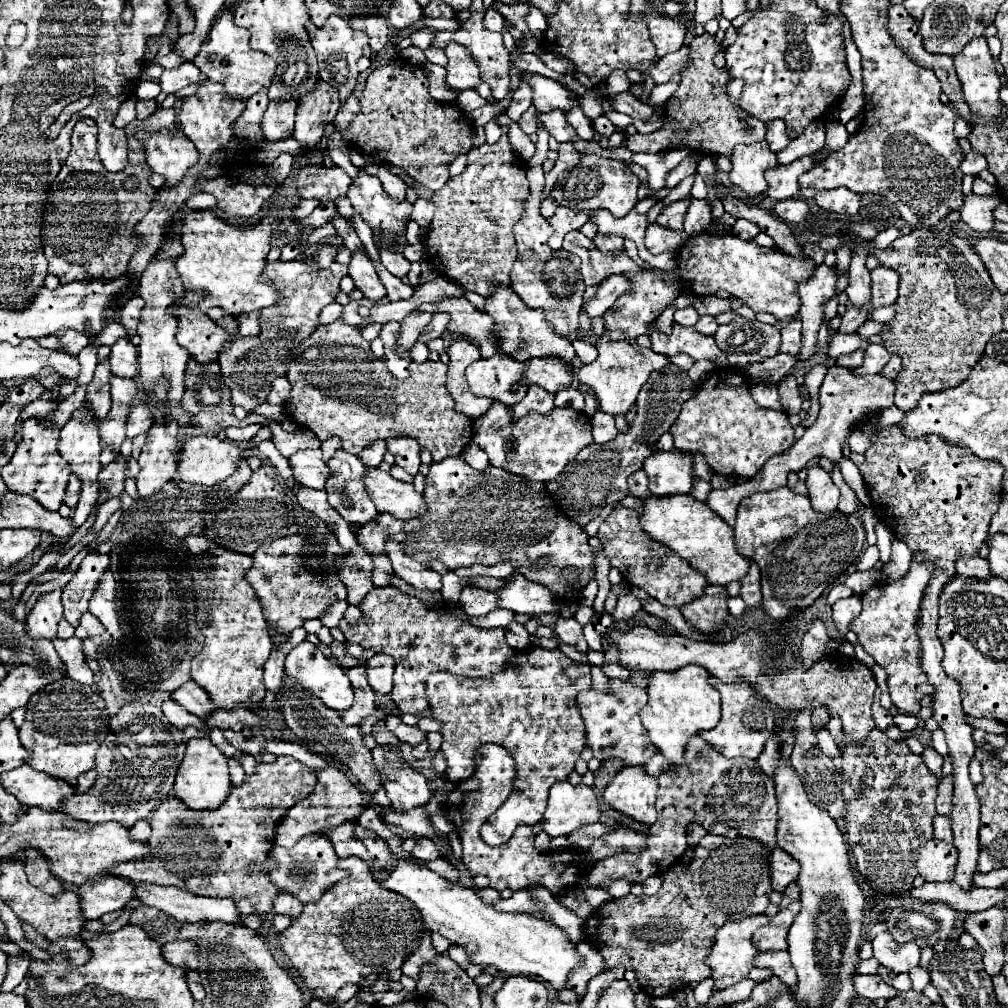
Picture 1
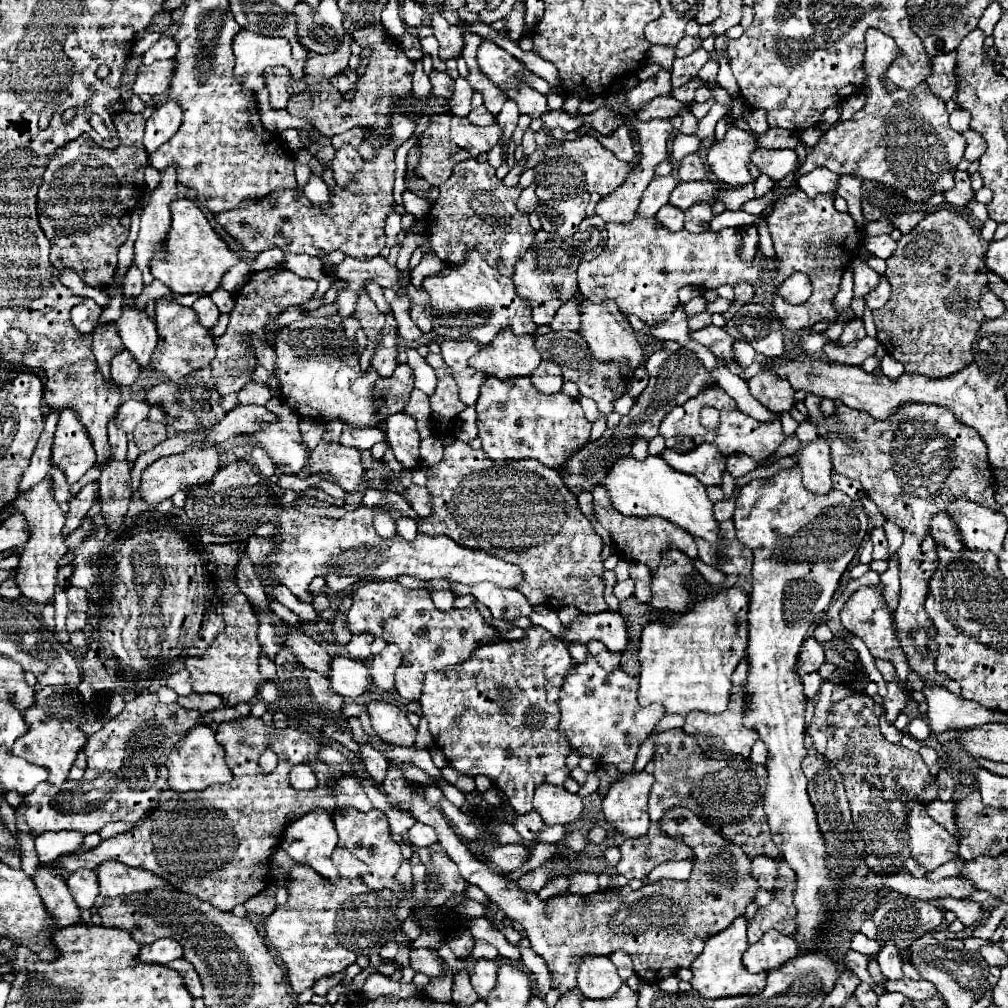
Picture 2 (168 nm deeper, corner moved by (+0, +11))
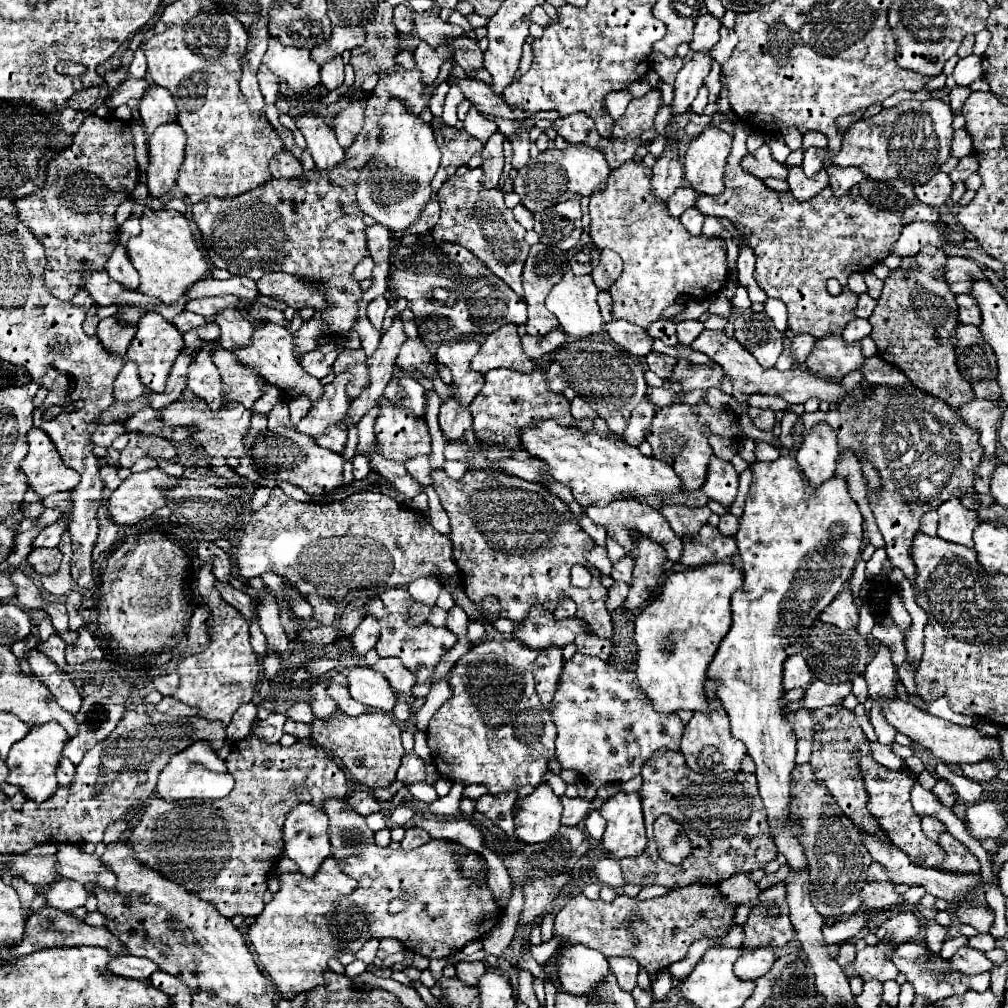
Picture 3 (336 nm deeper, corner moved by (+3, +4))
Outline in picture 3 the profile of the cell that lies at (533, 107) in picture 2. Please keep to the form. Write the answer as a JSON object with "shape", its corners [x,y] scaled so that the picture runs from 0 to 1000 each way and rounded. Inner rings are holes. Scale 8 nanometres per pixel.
{"shape":[[[445,77],[447,83],[455,83],[457,91],[461,93],[461,97],[471,103],[475,107],[475,111],[479,113],[487,113],[493,117],[501,117],[501,119],[521,119],[523,111],[519,107],[513,105],[505,105],[499,95],[493,95],[487,85],[483,85],[481,81],[475,79],[467,79],[467,77]]]}

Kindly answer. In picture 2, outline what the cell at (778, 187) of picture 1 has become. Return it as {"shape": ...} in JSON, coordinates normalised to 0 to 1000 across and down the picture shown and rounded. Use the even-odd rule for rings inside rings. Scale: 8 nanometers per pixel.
{"shape":[[[752,148],[752,152],[746,156],[746,162],[754,172],[760,172],[764,178],[774,180],[782,172],[790,170],[792,156],[784,148]]]}

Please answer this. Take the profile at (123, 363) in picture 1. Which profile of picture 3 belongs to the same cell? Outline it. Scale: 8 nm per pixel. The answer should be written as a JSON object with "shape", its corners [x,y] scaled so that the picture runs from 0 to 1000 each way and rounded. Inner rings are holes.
{"shape":[[[132,357],[124,359],[114,381],[112,381],[114,397],[130,399],[130,397],[138,395],[142,389],[144,389],[144,385],[142,385],[142,379],[138,375],[138,363]]]}

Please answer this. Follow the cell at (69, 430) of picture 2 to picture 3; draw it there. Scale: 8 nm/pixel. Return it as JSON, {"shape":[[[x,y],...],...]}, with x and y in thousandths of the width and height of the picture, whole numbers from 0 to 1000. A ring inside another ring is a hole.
{"shape":[[[31,425],[29,433],[29,450],[21,460],[21,466],[27,472],[29,482],[41,492],[47,494],[53,488],[72,486],[78,480],[80,472],[76,466],[63,460],[53,437],[41,425]]]}

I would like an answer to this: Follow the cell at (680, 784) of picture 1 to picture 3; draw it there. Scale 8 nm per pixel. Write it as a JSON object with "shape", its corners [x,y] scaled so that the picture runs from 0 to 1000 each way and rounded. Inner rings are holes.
{"shape":[[[656,742],[650,746],[636,764],[638,780],[634,784],[638,796],[638,810],[642,829],[646,829],[646,819],[652,810],[664,808],[674,817],[678,817],[688,845],[674,859],[658,855],[652,847],[648,847],[648,839],[644,837],[636,849],[630,853],[618,851],[614,853],[620,877],[642,879],[654,877],[662,883],[670,879],[682,879],[693,875],[697,871],[705,875],[721,873],[729,865],[747,865],[751,861],[759,861],[761,855],[771,851],[771,841],[765,837],[759,817],[757,796],[751,786],[749,768],[739,766],[715,766],[713,770],[691,768],[682,762],[682,756],[676,746],[668,746]]]}

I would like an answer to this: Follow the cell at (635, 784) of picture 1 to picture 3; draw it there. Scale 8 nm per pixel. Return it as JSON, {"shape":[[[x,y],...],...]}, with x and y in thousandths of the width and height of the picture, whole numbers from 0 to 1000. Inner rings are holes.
{"shape":[[[612,786],[600,794],[594,806],[602,813],[596,835],[608,849],[634,849],[640,843],[642,829],[634,786]]]}

